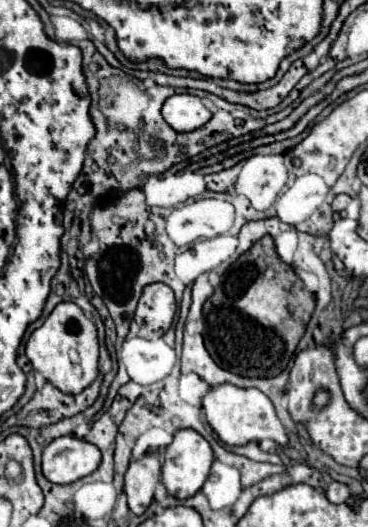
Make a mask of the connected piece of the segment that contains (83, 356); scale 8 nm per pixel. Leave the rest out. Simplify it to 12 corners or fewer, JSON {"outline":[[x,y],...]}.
{"outline":[[58,303],[30,335],[34,371],[62,393],[98,375],[96,325]]}

